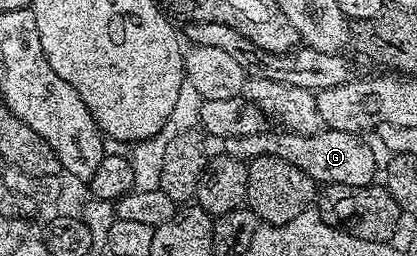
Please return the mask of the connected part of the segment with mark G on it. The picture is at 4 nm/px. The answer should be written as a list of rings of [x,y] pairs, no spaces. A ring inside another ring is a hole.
[[[323,128],[318,134],[302,135],[291,132],[227,138],[224,142],[225,153],[233,158],[249,160],[256,156],[275,154],[300,168],[316,184],[348,184],[349,186],[368,186],[375,181],[374,173],[379,173],[380,163],[374,159],[374,147],[365,137],[348,131],[336,131]]]

